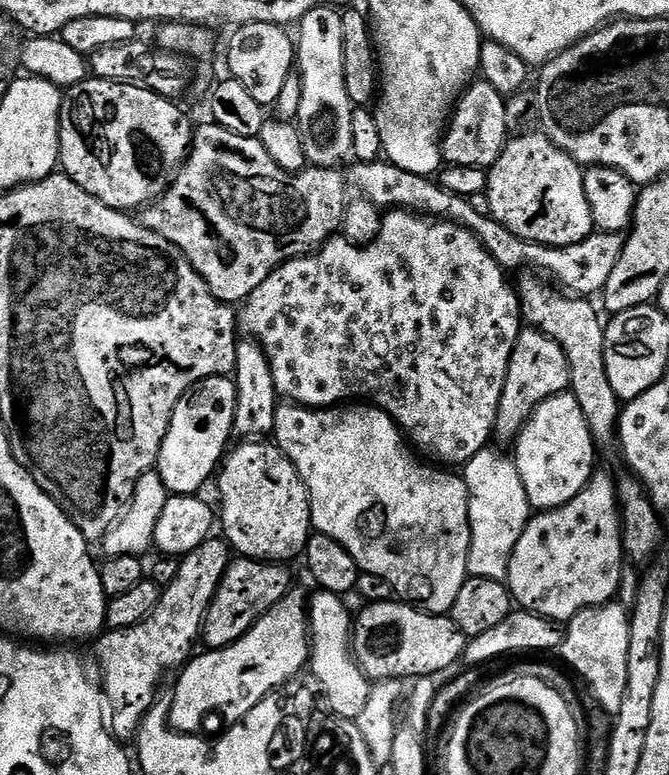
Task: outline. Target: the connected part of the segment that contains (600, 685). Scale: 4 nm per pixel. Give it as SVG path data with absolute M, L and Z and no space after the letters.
M619 602L582 610L567 621L558 649L558 655L588 683L591 695L613 718L622 707L622 693L626 690L626 657L630 655L629 615L629 609Z

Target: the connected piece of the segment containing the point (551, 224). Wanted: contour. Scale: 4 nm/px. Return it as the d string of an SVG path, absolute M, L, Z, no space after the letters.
M533 130L523 135L513 135L504 145L500 157L487 169L486 193L490 202L492 219L510 230L520 240L530 244L547 244L550 248L565 248L591 236L594 231L590 202L586 202L584 189L585 169L570 154L566 154L543 131Z

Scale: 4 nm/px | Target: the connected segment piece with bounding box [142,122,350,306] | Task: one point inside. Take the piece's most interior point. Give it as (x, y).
(234, 214)

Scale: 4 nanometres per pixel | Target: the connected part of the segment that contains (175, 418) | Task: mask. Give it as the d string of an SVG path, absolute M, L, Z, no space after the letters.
M211 376L197 382L185 396L181 396L178 406L174 406L170 426L158 444L158 471L169 493L190 496L199 493L199 488L211 476L213 479L229 451L228 439L234 436L235 417L235 379Z

